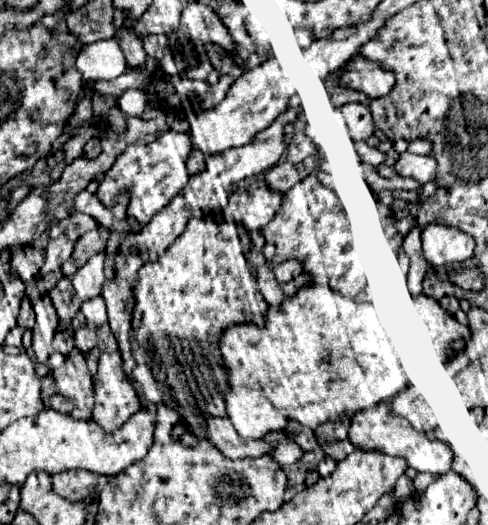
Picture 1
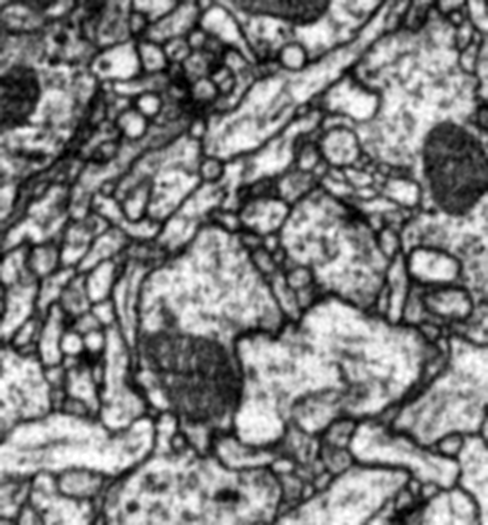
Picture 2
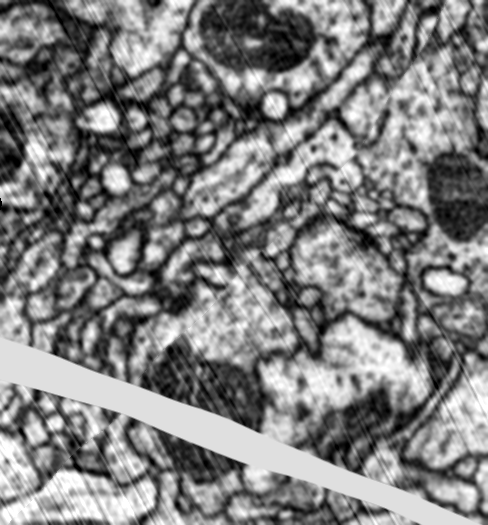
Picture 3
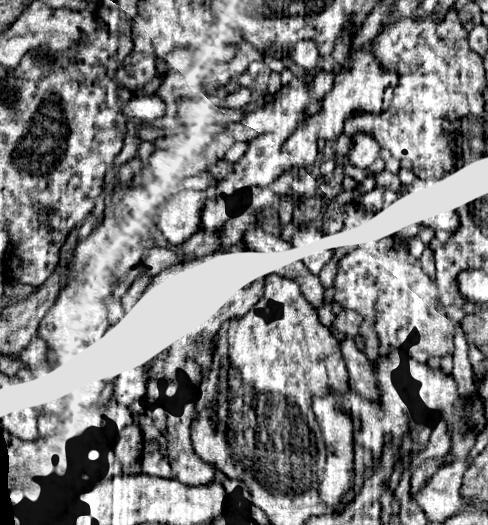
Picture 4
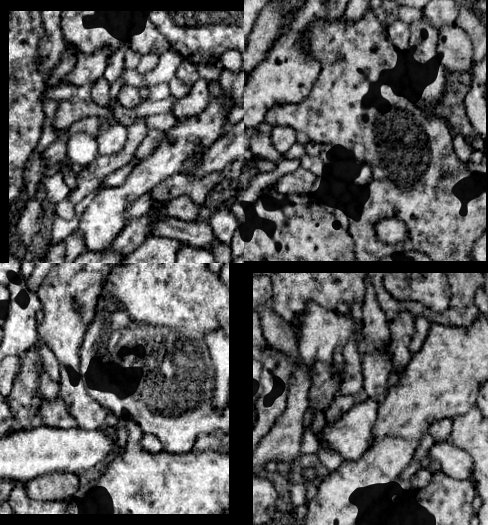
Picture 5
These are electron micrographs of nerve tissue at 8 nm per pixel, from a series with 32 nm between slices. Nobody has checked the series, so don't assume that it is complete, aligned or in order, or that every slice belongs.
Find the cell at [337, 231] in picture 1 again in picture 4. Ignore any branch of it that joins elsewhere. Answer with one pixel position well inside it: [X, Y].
[401, 303]

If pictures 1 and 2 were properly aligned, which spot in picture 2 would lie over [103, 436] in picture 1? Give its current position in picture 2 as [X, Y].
[108, 439]

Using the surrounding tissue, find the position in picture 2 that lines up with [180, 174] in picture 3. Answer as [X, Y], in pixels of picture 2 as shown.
[198, 118]

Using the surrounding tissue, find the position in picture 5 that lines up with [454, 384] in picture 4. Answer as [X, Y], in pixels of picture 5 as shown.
[364, 323]

